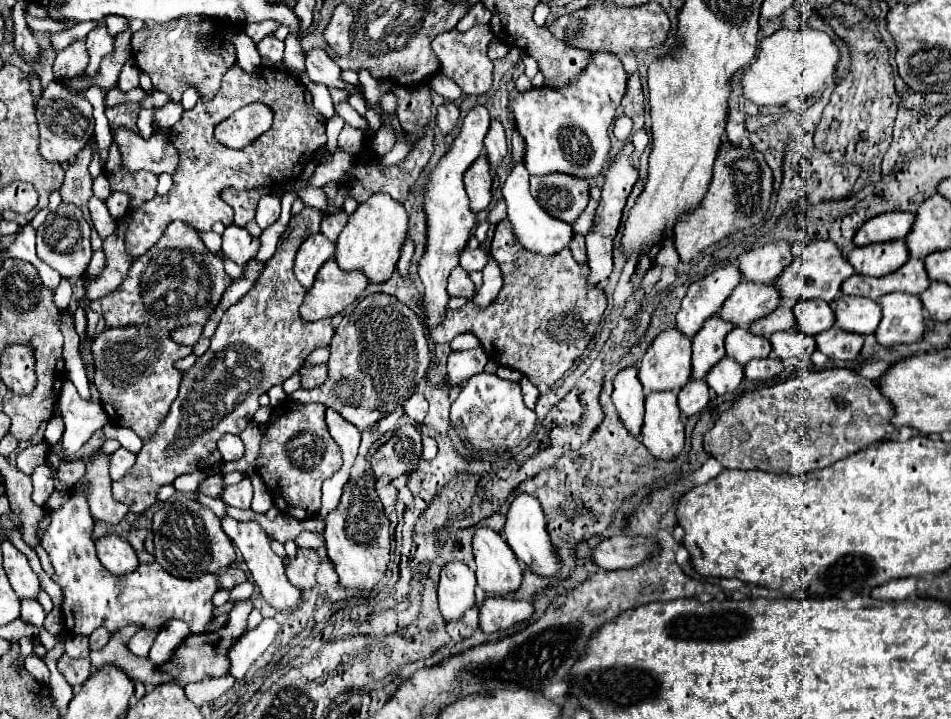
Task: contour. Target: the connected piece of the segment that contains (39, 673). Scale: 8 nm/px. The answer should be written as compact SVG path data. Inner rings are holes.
M29 654L29 656L25 658L25 668L27 668L27 672L29 672L37 682L49 682L49 670L47 670L45 662L43 662L39 656Z

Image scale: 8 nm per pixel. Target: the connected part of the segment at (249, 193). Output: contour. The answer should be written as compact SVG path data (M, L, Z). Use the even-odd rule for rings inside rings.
M227 188L221 192L221 200L227 202L235 216L233 216L233 222L237 226L245 226L247 222L251 222L255 218L255 208L257 208L257 202L261 196L269 194L271 190L269 188L251 188L251 190L233 190L233 188Z

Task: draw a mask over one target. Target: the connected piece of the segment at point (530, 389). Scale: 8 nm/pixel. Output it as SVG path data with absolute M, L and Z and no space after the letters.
M521 378L521 380L519 380L519 386L521 386L521 390L523 390L523 402L525 402L525 406L533 410L535 402L537 402L537 398L539 398L539 390L537 390L527 378Z

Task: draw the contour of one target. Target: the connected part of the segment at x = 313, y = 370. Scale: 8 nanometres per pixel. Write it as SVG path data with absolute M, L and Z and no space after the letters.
M325 364L303 366L299 370L299 374L301 374L301 386L303 388L317 388L327 378L327 368L325 368Z

